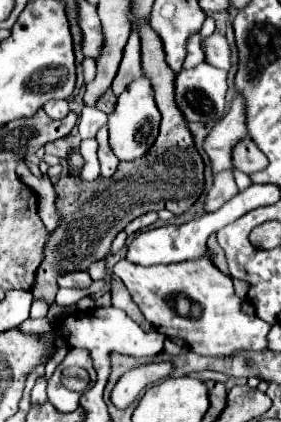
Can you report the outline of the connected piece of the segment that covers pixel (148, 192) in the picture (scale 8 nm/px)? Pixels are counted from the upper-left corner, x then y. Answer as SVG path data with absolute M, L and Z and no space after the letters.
M131 21L131 29L141 37L141 65L143 75L151 79L153 95L161 111L161 133L157 143L149 149L143 159L133 163L121 163L113 177L95 181L81 181L73 175L61 177L55 185L57 191L57 211L63 215L61 227L55 229L45 245L45 259L39 265L33 295L35 299L43 297L49 305L57 295L57 277L67 271L87 271L93 261L99 261L111 253L111 243L119 231L123 231L133 219L149 213L169 209L175 215L183 215L187 209L195 205L205 187L205 163L201 153L195 147L193 133L179 113L175 103L175 71L167 67L163 41L149 27L149 21Z

